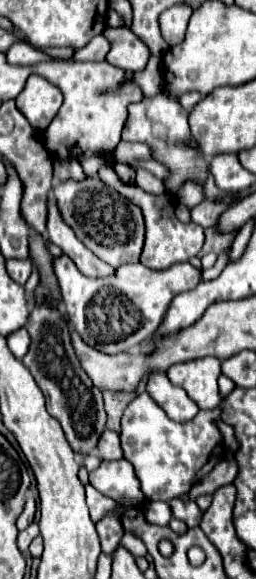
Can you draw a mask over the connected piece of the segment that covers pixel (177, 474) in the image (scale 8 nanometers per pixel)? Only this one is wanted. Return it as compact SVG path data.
M144 391L128 403L122 415L122 449L124 459L134 465L148 501L170 501L186 495L194 483L206 477L222 459L222 433L218 429L222 407L198 411L192 421L172 421L166 411Z

